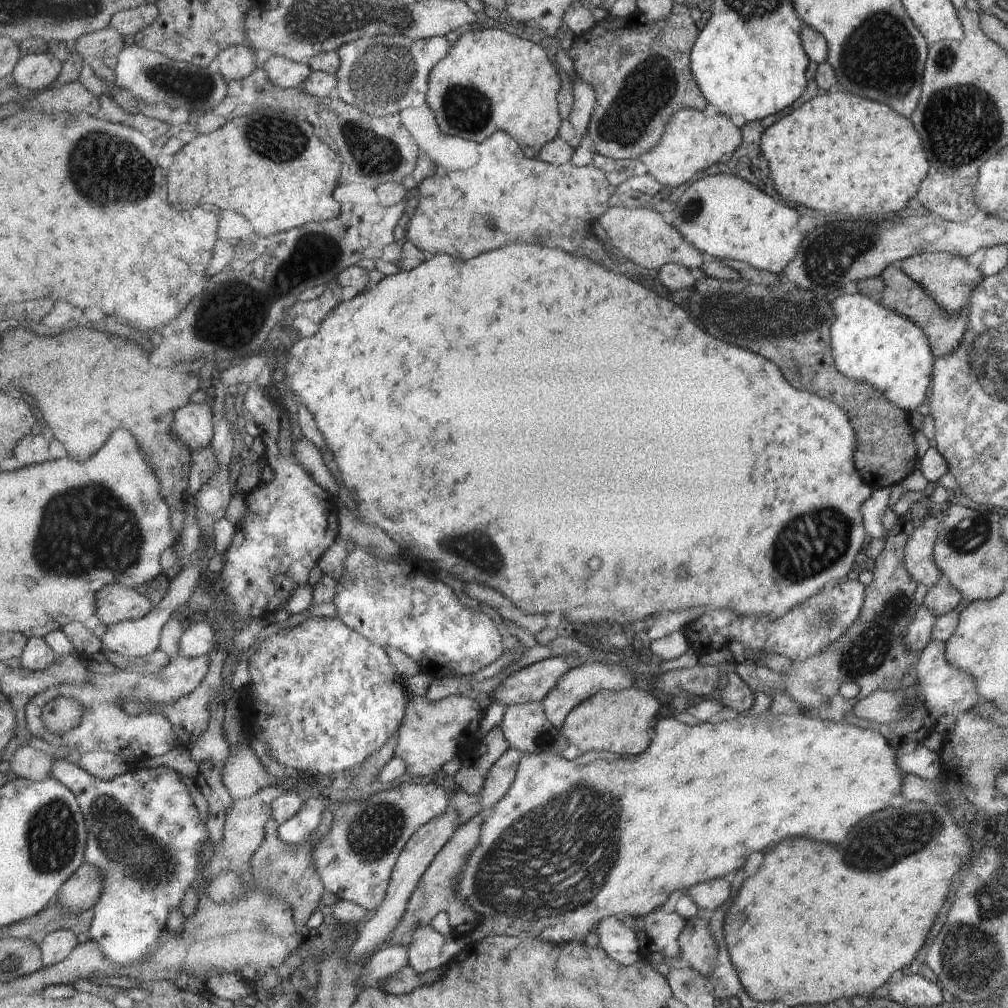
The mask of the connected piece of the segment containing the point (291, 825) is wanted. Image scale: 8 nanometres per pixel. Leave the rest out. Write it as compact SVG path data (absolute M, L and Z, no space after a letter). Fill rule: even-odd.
M308 798L303 803L303 808L299 810L299 814L280 825L279 838L289 846L305 844L312 838L311 834L321 826L325 812L325 804L320 799Z

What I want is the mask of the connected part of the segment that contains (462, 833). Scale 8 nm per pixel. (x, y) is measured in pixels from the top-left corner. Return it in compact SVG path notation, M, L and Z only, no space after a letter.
M475 814L470 821L457 830L457 834L437 854L431 866L427 868L425 874L421 877L417 888L415 888L415 892L413 892L413 896L411 896L411 900L409 900L409 904L407 904L408 912L405 914L406 920L402 922L402 926L395 928L395 932L389 936L389 940L383 946L379 946L373 954L379 952L379 950L383 950L385 945L405 946L409 950L411 944L413 944L411 923L414 926L429 926L431 920L437 914L441 914L441 912L445 912L449 916L451 934L455 938L469 937L477 926L481 925L481 916L473 908L469 908L467 904L463 904L457 898L455 886L457 886L457 878L461 874L461 868L467 864L469 856L475 852L475 848L479 845L483 824L483 816Z

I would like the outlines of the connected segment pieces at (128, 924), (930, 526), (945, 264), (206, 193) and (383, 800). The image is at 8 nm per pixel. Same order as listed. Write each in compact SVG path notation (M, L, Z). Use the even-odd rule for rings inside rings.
M54 759L51 777L77 795L88 834L86 862L103 874L105 890L94 906L95 918L89 932L92 940L101 946L105 958L117 966L133 964L145 956L153 956L161 948L161 934L168 930L171 912L181 908L187 890L197 878L201 852L208 843L211 844L208 823L201 820L201 812L197 810L181 775L167 767L147 769L140 766L106 781L67 759Z
M927 516L916 523L903 546L903 568L911 580L923 586L932 587L942 581L931 556L938 529L939 521Z
M921 253L901 260L900 270L913 282L916 282L927 292L927 296L947 314L957 314L959 310L968 310L969 292L983 280L983 274L977 266L968 264L961 256L945 253Z
M265 106L256 113L235 117L217 132L200 133L190 143L184 144L173 156L173 164L169 167L169 190L171 198L177 196L181 204L199 202L237 212L254 226L256 232L268 237L314 222L330 223L340 217L343 204L333 198L333 190L339 186L341 163L341 155L317 138L312 123L289 109Z
M435 782L401 783L391 790L377 792L363 800L345 799L336 802L337 809L334 813L332 829L313 852L313 864L321 875L324 888L333 893L337 899L353 901L365 910L379 909L387 896L396 862L409 840L421 826L435 816L445 814L450 803L448 791L440 783Z

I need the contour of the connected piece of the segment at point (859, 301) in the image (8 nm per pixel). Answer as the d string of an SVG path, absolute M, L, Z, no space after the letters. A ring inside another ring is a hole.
M840 292L830 301L833 320L829 324L829 342L835 370L849 380L865 382L865 384L873 386L881 396L885 397L887 402L905 410L907 414L915 412L923 404L925 392L927 392L932 379L934 360L931 350L929 350L927 336L911 320L899 316L897 312L885 310L881 304L877 304L876 300L871 300L863 294L847 295Z

